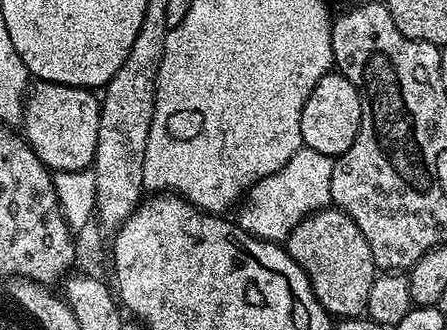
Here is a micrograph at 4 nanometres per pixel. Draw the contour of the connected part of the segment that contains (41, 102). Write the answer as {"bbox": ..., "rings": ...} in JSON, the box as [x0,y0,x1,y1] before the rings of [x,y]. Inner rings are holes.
{"bbox":[23,81,101,171],"rings":[[[38,81],[25,96],[23,137],[35,152],[35,156],[39,156],[39,160],[50,171],[88,170],[93,165],[96,152],[100,116],[101,103],[94,91]]]}

